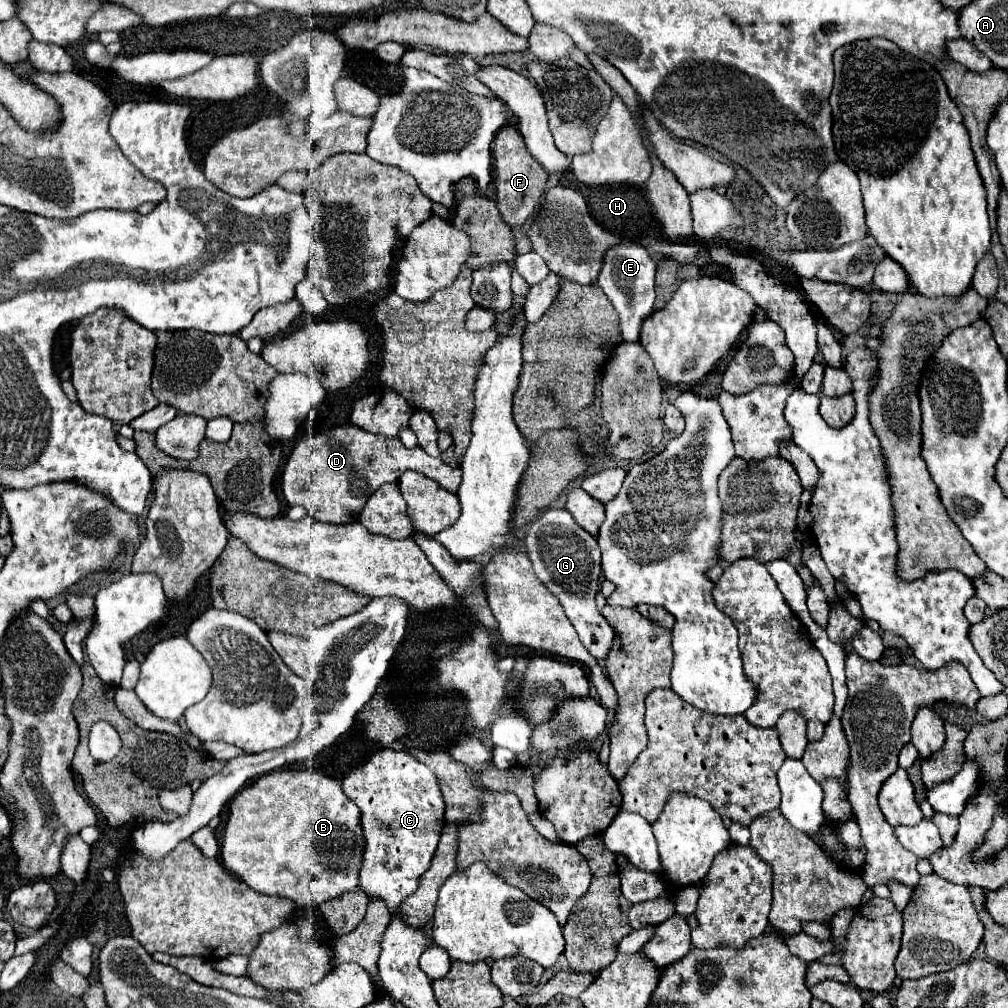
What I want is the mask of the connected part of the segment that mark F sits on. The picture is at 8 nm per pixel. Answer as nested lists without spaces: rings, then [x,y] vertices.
[[[505,124],[505,126],[501,126],[501,130],[497,130],[493,148],[491,148],[491,156],[493,156],[495,190],[497,190],[495,202],[497,202],[499,214],[501,214],[503,222],[509,224],[511,228],[521,226],[533,214],[535,204],[539,202],[539,198],[545,190],[547,174],[545,174],[545,170],[541,170],[541,166],[537,166],[537,162],[533,162],[533,156],[529,154],[529,150],[525,150],[525,142],[521,142],[521,134],[517,134],[517,128],[511,124]]]

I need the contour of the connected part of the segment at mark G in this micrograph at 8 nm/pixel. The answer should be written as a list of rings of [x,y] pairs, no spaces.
[[[545,508],[541,516],[529,526],[523,544],[527,548],[527,556],[533,564],[537,578],[549,588],[549,592],[563,606],[565,616],[575,626],[581,642],[589,650],[593,658],[605,660],[609,646],[613,642],[613,630],[601,616],[595,604],[595,596],[601,590],[599,574],[601,574],[601,550],[597,540],[589,536],[565,508]]]

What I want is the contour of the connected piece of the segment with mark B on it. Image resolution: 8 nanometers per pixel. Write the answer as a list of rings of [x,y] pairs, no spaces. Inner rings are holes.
[[[277,770],[277,772],[269,772],[261,778],[257,778],[253,784],[245,786],[231,802],[229,806],[231,814],[229,814],[229,822],[225,826],[225,836],[223,836],[223,846],[221,846],[221,860],[223,866],[237,874],[241,880],[245,880],[245,884],[257,892],[265,892],[265,894],[275,894],[275,896],[285,896],[289,900],[293,900],[299,906],[319,906],[323,902],[327,902],[329,898],[335,898],[337,894],[343,894],[345,890],[351,890],[357,886],[357,868],[361,868],[361,854],[363,854],[363,830],[361,830],[361,812],[359,808],[353,804],[353,800],[349,800],[343,790],[341,790],[341,782],[335,778],[329,778],[321,772],[315,770]]]

